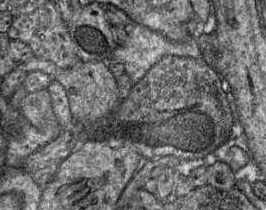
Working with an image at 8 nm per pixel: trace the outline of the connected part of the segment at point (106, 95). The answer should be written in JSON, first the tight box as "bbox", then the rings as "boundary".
{"bbox":[16,56,123,126],"boundary":[[[34,56],[23,63],[17,64],[16,67],[27,73],[34,70],[45,72],[49,74],[53,80],[60,82],[66,90],[74,123],[82,126],[89,126],[96,121],[107,117],[115,111],[123,101],[119,96],[117,79],[109,70],[106,61],[79,61],[73,67],[63,69],[49,60]]]}

